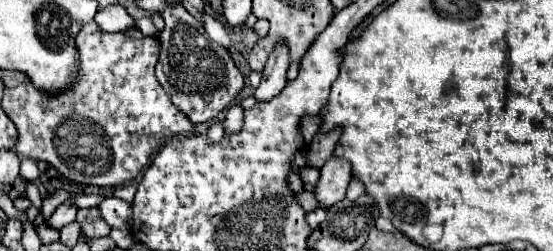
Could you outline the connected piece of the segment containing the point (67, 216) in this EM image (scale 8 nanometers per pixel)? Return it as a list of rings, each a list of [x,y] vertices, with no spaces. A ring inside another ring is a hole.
[[[66,201],[46,219],[46,225],[52,227],[52,229],[62,229],[64,225],[68,225],[68,223],[72,223],[76,219],[76,211],[78,209],[74,207],[74,203]]]

